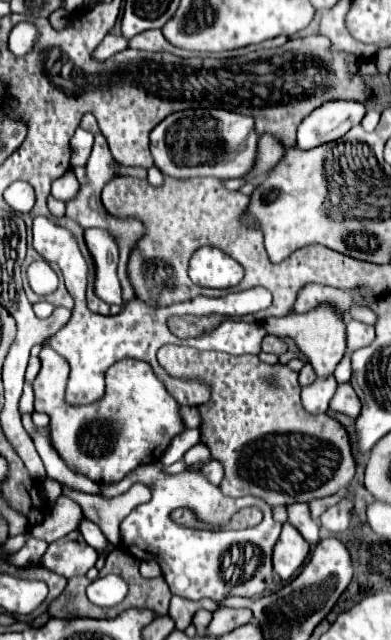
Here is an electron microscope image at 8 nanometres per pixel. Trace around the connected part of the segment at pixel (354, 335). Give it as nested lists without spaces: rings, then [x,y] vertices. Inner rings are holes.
[[[349,321],[347,323],[347,351],[353,353],[355,349],[371,345],[375,339],[375,329],[373,325],[365,325],[359,321]]]

